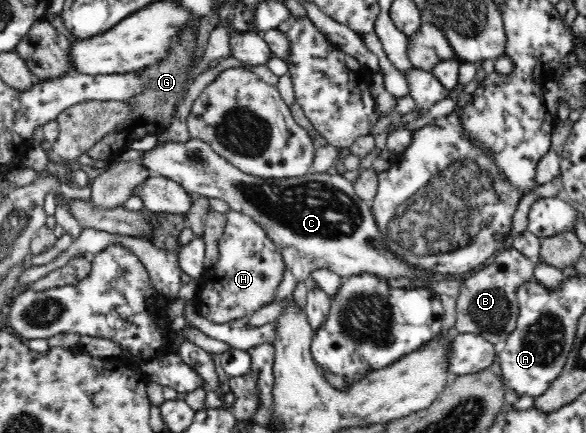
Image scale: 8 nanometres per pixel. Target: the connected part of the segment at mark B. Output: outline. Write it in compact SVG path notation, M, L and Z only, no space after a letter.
M509 244L496 254L492 264L465 279L464 288L456 302L457 321L454 330L459 334L477 334L493 345L508 338L516 326L518 307L516 289L521 282L533 278L534 263Z

